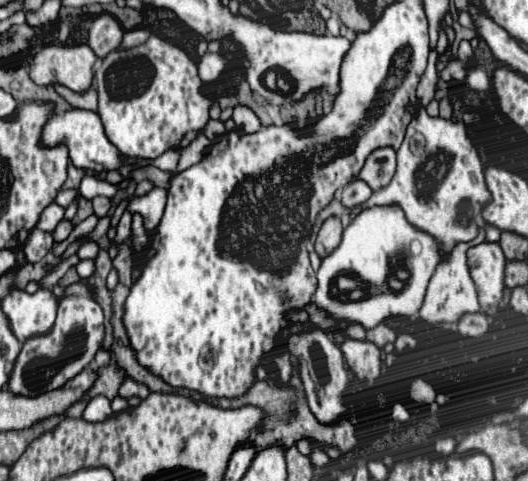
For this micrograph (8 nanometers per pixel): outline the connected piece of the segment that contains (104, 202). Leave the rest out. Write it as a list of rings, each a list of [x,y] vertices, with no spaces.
[[[97,196],[91,200],[95,214],[101,218],[106,216],[110,209],[110,200],[104,196]]]

